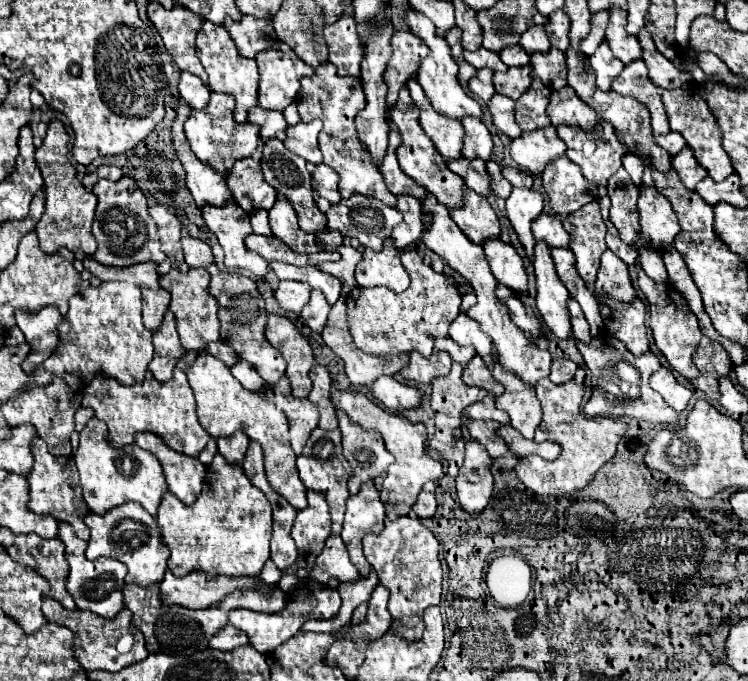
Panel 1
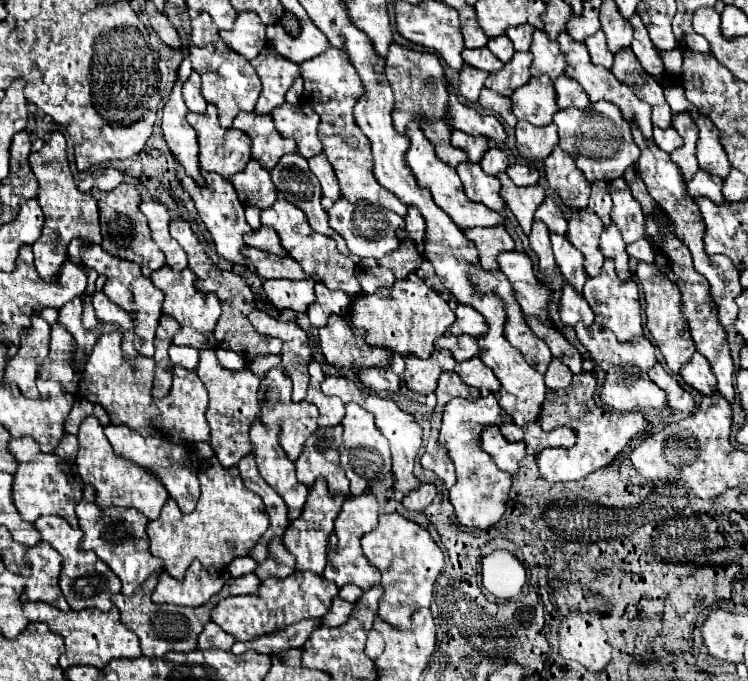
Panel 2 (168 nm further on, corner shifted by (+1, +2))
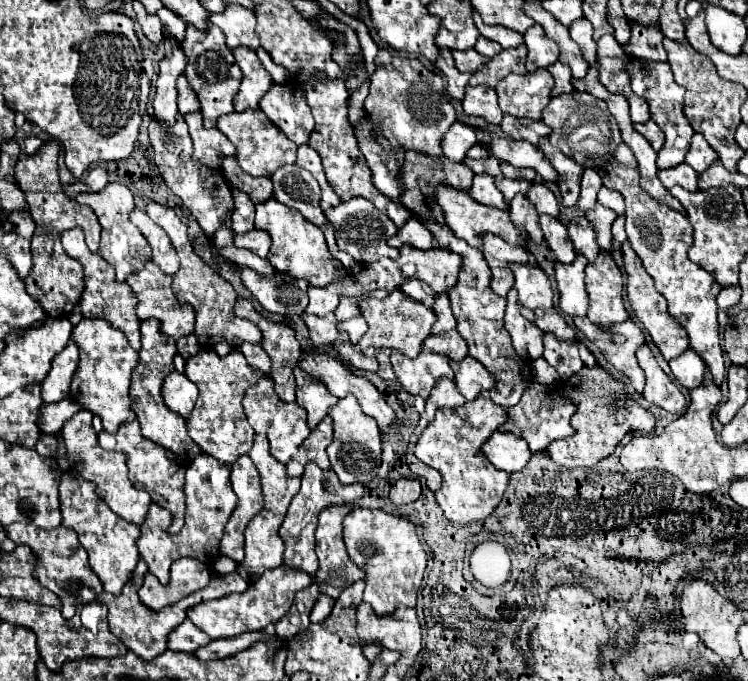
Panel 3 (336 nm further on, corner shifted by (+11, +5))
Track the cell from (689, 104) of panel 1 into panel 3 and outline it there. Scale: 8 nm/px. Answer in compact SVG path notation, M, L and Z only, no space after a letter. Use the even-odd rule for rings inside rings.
M695 133L689 145L685 163L689 163L697 173L703 173L715 159L717 159L717 153L709 147L709 143L705 143L705 137L701 133Z

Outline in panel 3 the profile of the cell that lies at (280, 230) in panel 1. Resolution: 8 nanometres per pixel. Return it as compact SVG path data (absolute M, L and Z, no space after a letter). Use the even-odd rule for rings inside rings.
M275 197L257 205L255 229L265 229L271 235L273 243L271 243L267 259L271 261L271 265L277 271L307 279L311 285L317 285L317 287L325 287L325 285L329 285L337 279L343 279L347 275L341 261L333 259L333 255L329 253L321 229L317 225L309 223L299 211L295 211L283 203L277 203Z

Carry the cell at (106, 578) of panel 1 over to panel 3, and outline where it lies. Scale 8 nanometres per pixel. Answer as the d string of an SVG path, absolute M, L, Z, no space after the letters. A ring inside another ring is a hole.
M13 523L7 527L7 535L11 541L15 541L19 545L25 543L35 551L35 555L39 559L37 569L35 569L35 577L39 579L39 583L43 587L47 587L49 591L53 591L61 597L63 617L71 619L81 605L93 603L97 599L97 595L103 593L103 583L91 571L91 567L87 563L87 551L81 547L75 531L69 531L63 525L57 529L37 529L33 525L27 527L21 523Z

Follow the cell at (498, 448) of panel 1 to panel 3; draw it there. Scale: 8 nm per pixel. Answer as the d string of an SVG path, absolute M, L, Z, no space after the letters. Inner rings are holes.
M495 431L487 441L485 445L481 447L485 457L501 471L507 471L507 473L513 473L513 471L521 471L529 457L531 457L531 451L527 447L527 443L513 435L513 433L499 433Z

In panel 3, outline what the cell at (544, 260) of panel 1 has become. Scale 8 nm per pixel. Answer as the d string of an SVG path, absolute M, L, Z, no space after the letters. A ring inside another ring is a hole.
M515 195L515 199L511 201L511 207L509 207L509 215L513 219L513 225L527 231L527 235L533 243L537 243L537 245L543 243L543 233L539 227L539 215L537 215L535 207L527 201L527 197Z

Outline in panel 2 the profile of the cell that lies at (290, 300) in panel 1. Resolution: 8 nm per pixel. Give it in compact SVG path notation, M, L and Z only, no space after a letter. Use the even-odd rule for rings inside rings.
M305 278L299 282L293 280L265 280L263 290L271 304L279 310L295 310L295 312L307 312L307 308L315 302L313 292L315 280Z

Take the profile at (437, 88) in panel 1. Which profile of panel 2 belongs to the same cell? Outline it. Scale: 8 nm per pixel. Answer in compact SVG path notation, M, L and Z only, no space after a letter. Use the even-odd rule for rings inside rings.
M451 92L451 124L455 130L463 130L473 136L485 136L499 148L505 146L507 134L503 124L493 114L479 114L473 108L459 102L459 96Z

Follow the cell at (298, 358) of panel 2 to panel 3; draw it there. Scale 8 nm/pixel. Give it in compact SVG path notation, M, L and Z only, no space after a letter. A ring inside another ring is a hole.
M237 299L235 303L235 315L237 317L245 317L251 323L255 323L261 333L263 333L263 343L261 347L267 351L267 355L271 357L273 369L271 369L271 377L277 377L277 383L285 383L281 387L279 393L287 393L287 391L295 391L295 377L293 377L293 367L299 363L301 359L301 347L299 341L295 337L295 331L291 327L287 327L285 323L273 323L263 319L251 305L251 301L247 299Z

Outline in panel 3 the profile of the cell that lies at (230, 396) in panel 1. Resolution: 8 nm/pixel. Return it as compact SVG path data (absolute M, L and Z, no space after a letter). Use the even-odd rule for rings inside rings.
M255 441L253 449L249 451L249 457L251 457L251 461L255 463L255 467L261 475L261 487L263 487L263 495L265 495L263 511L257 517L253 517L251 523L247 525L247 529L245 529L245 559L241 561L241 565L237 565L237 573L251 585L253 579L259 579L267 569L283 565L285 545L279 537L279 527L283 523L283 517L285 517L285 511L287 511L291 499L299 491L301 481L287 477L285 465L277 463L277 459L271 457L267 441Z

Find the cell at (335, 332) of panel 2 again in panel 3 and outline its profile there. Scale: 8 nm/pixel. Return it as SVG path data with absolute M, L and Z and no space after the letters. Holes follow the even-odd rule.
M303 313L303 321L309 327L311 341L317 349L325 347L325 345L331 347L335 341L349 341L347 333L337 333L337 319L333 313L329 313L325 317Z

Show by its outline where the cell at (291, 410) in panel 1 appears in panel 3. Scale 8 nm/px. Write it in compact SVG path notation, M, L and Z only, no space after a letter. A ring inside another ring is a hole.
M263 377L259 383L249 387L249 391L245 393L245 399L243 399L243 409L245 409L249 425L255 431L263 431L267 435L269 445L271 445L271 455L279 463L287 463L291 459L291 455L297 451L297 447L311 433L309 427L307 427L305 409L299 407L297 403L283 403L273 389L273 379L271 377Z

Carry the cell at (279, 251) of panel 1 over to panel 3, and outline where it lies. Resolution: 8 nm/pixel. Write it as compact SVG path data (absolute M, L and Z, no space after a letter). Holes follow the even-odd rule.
M251 229L247 233L241 233L241 235L235 235L235 247L243 247L243 249L249 249L253 253L257 253L259 257L267 257L269 253L269 245L271 245L271 239L269 235L265 235L265 231L257 231L257 229Z

